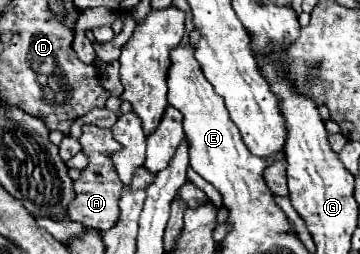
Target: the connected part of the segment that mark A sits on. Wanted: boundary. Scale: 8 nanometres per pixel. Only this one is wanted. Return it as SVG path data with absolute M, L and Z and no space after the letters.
M84 124L82 136L78 140L82 144L82 152L88 156L88 166L82 170L80 178L74 182L76 200L68 206L68 218L74 222L82 222L88 228L106 232L114 224L118 224L118 200L122 196L124 184L118 178L118 172L110 160L110 154L122 146L114 140L110 128L100 128L96 124Z

